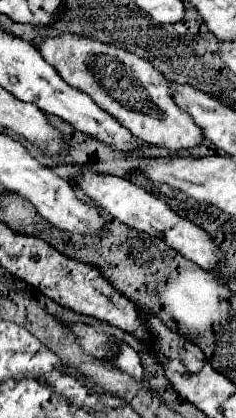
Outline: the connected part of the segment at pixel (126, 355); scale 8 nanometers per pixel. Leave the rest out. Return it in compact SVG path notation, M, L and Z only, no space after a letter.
M119 341L119 353L117 353L117 361L113 361L113 365L117 365L121 371L129 373L131 377L135 377L137 381L143 381L143 367L139 363L139 355L125 343Z

